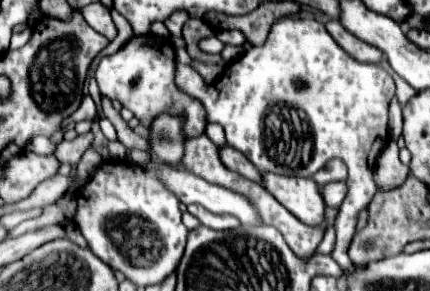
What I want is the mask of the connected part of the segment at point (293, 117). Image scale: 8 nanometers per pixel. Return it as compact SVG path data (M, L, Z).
M280 18L264 46L252 46L238 60L230 62L222 78L214 84L206 84L202 76L186 64L178 64L176 84L198 98L208 114L208 122L218 122L226 132L226 142L240 150L260 172L274 172L284 176L314 176L328 160L340 158L348 166L348 196L336 218L336 248L332 258L342 266L346 274L354 272L354 264L348 258L348 244L354 234L356 216L366 208L376 192L372 180L372 166L380 150L388 142L388 104L396 92L392 76L376 64L362 64L348 56L328 34L326 26L312 18Z

